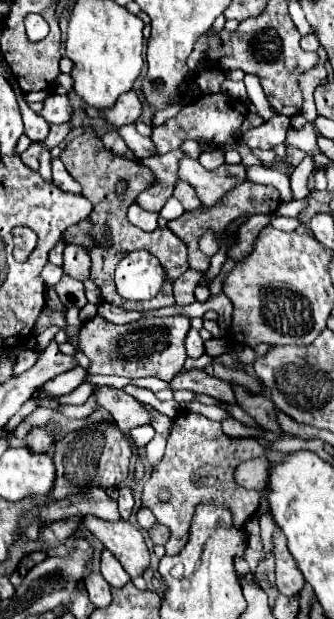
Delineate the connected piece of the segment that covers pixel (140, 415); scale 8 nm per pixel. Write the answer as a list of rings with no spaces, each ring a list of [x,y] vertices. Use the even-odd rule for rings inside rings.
[[[98,387],[94,395],[96,395],[98,403],[112,413],[114,421],[118,423],[118,427],[122,431],[130,431],[132,427],[152,423],[152,413],[148,409],[144,409],[144,405],[138,399],[134,399],[132,395],[126,395],[120,389]]]

